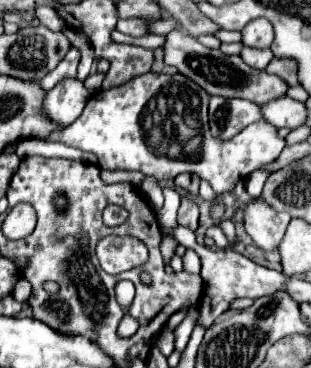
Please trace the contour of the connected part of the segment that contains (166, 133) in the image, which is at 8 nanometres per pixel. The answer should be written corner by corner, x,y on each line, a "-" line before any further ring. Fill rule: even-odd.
148,72
146,76
132,78
128,84
124,84
120,88
102,90
102,92
96,92
94,96
90,96
82,116
74,124
70,124
68,128
56,130
50,136
46,136
44,142
62,142
66,146
74,146
74,148
92,152
92,154
98,156
100,168
138,170
142,174
156,176
160,182
176,178
182,172
198,174
198,176
202,176
210,182
210,186
214,188
216,194
232,190
240,178
244,180
248,174
252,174
262,164
272,162
282,152
282,148
286,146
286,140
278,136
278,128
268,124
266,120
258,120
258,122
246,126
232,140
224,142
224,140
212,138
206,116
208,116
208,94
206,94
206,90
192,84
182,74
176,74
172,78
172,76
166,76
166,74
-
200,130
202,130
202,142
200,140
188,142
190,138
200,136

